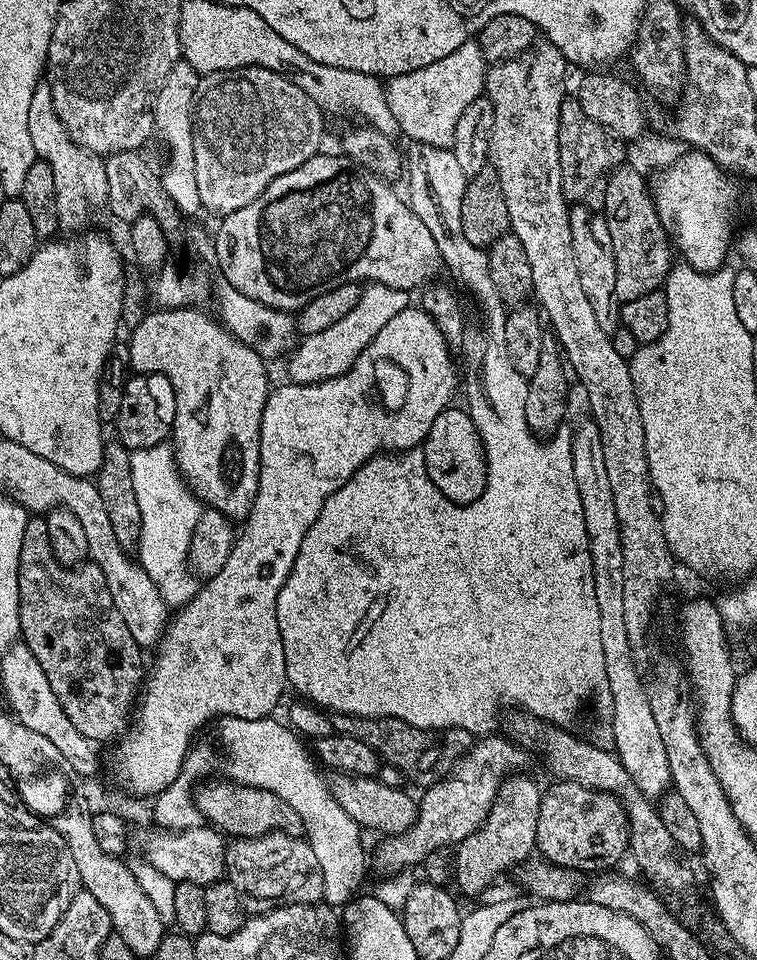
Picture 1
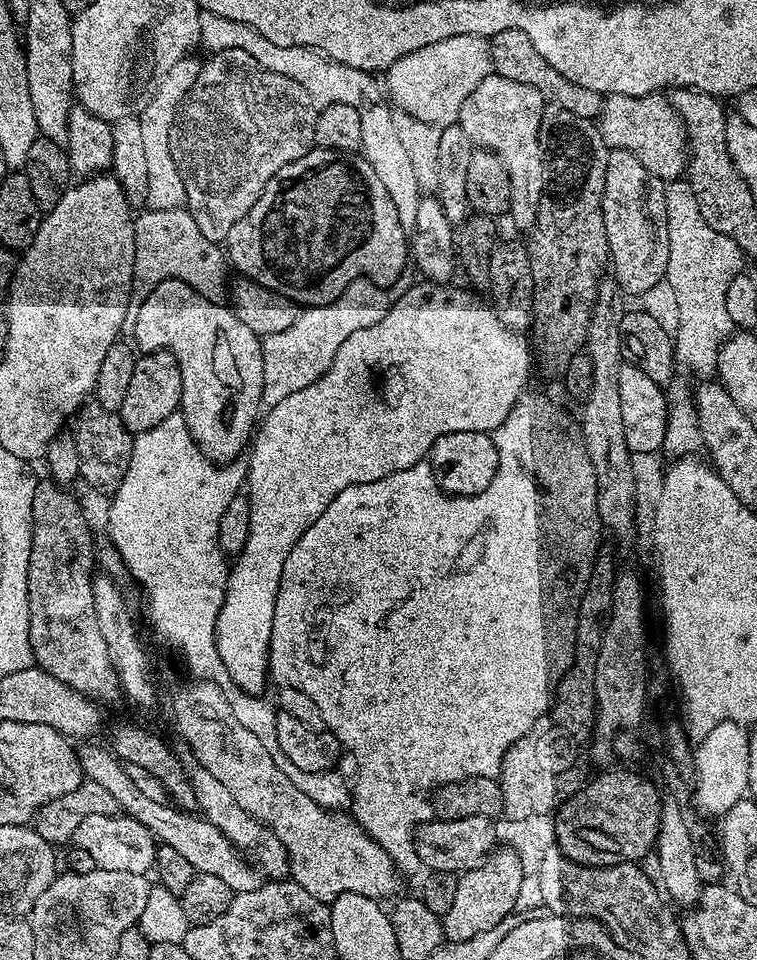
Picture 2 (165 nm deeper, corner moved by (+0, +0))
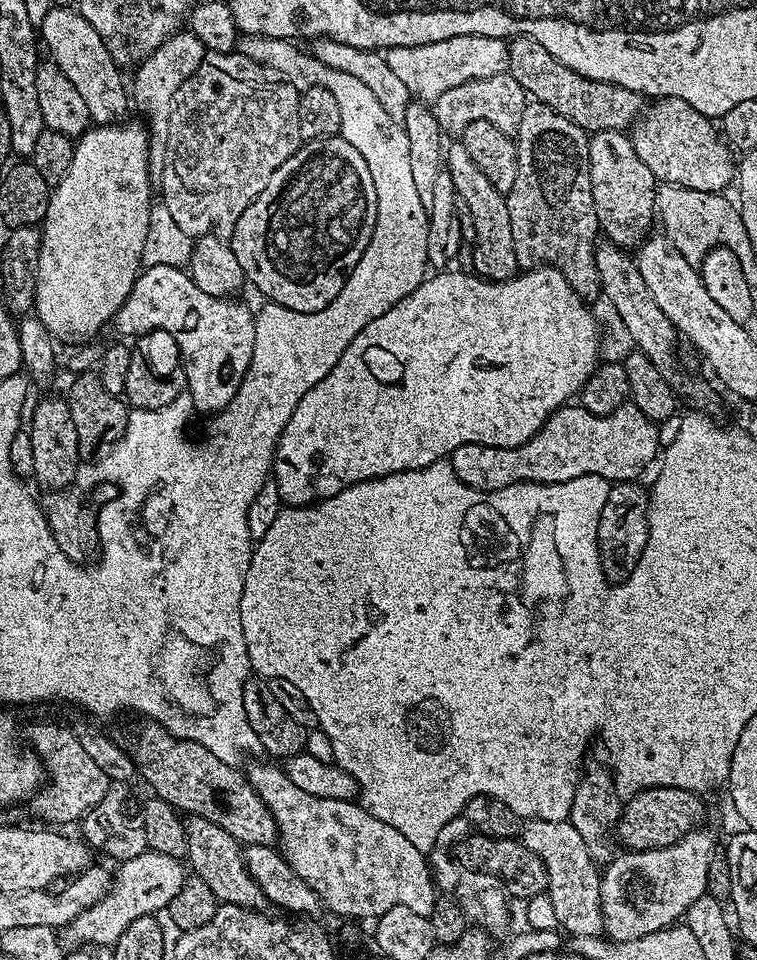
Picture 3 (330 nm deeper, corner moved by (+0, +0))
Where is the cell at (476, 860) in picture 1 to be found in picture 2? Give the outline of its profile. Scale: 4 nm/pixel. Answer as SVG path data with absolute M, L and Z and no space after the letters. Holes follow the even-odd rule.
M509 846L497 847L473 869L459 873L454 906L450 906L442 918L445 941L466 942L466 938L474 938L475 935L490 930L490 926L498 926L502 918L513 915L523 877L519 856Z

